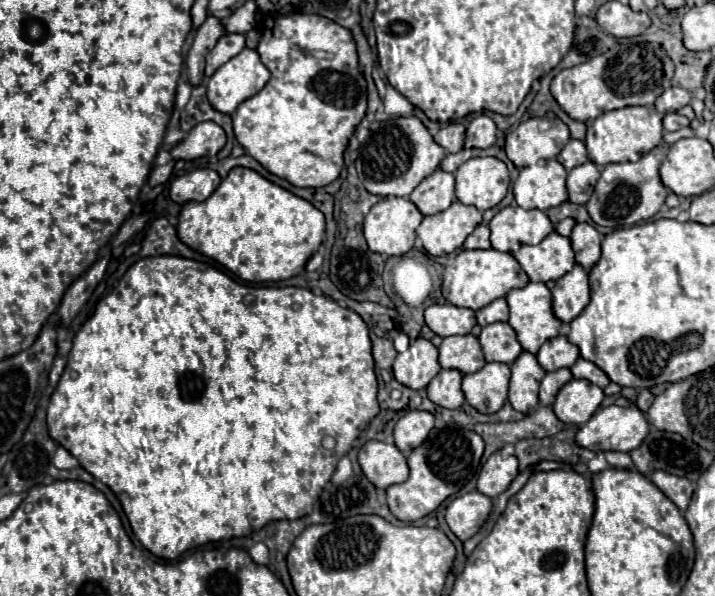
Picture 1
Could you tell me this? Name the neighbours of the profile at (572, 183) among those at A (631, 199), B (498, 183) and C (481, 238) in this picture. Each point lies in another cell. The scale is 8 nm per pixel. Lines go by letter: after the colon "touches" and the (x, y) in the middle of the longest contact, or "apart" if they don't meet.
A: touches (594, 187)
B: apart
C: apart

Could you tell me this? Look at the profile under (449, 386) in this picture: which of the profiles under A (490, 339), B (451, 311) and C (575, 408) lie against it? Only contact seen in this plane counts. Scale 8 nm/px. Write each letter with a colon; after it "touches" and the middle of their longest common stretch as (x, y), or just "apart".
A: apart
B: apart
C: apart

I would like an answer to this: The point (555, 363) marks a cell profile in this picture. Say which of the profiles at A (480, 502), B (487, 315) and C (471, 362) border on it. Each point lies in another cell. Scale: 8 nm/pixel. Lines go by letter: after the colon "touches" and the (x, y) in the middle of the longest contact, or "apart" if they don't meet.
A: apart
B: apart
C: apart

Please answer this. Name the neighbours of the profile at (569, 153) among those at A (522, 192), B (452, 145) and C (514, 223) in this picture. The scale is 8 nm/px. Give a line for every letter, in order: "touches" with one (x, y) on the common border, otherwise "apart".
A: touches (561, 164)
B: apart
C: apart

